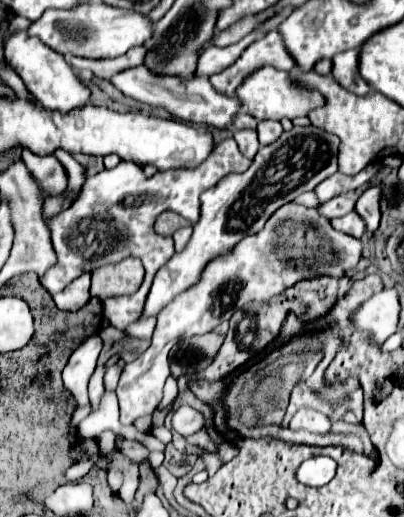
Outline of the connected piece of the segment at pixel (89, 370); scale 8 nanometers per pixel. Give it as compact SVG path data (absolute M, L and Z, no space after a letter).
M101 336L85 338L83 344L73 350L73 354L67 360L67 366L63 368L63 384L75 396L77 406L89 404L87 382L95 370L101 348L103 348Z

